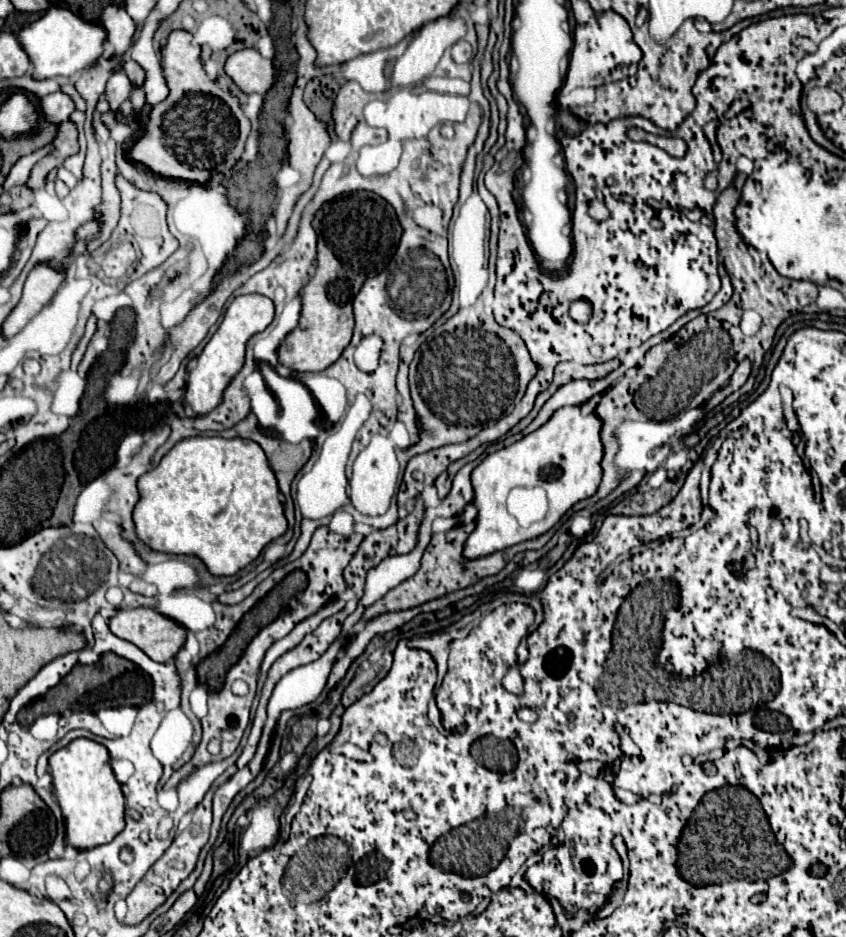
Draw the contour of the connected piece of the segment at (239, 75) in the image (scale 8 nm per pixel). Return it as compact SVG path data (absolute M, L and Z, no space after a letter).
M246 48L238 50L226 60L226 74L246 92L246 94L266 94L274 80L276 68L272 60L264 58L258 50Z

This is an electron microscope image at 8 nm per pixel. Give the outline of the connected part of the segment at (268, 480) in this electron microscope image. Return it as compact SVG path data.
M196 436L196 438L186 438L186 440L180 440L164 458L162 462L158 464L158 468L152 468L148 470L144 476L140 476L138 480L138 488L140 488L140 502L136 504L134 508L134 522L136 522L136 534L140 536L140 540L144 540L152 550L160 550L160 552L168 552L168 554L192 554L192 556L198 556L204 560L204 564L208 566L208 570L214 574L214 576L232 576L236 574L238 570L242 570L244 566L248 566L260 552L262 548L272 542L274 538L280 538L288 524L286 524L286 518L284 518L284 508L282 508L282 502L278 500L280 498L280 488L276 484L276 476L268 464L268 458L264 454L264 450L250 438L220 438L220 436Z

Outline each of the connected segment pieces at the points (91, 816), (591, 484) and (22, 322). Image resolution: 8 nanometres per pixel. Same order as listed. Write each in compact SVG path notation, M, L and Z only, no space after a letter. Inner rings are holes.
M76 738L50 756L54 794L66 820L66 842L80 850L110 842L124 828L124 794L116 780L108 750L88 738Z
M564 406L536 432L486 456L472 472L474 506L478 508L478 516L476 530L466 540L464 556L480 558L524 540L532 540L550 530L578 500L590 498L602 478L600 460L604 456L604 446L600 440L600 428L602 420L594 412L584 416L580 406ZM514 486L542 486L546 490L550 510L544 520L530 528L522 528L516 522L516 518L506 510L506 496Z
M36 264L36 268L32 268L32 272L26 278L22 300L2 324L4 336L8 336L10 340L16 334L20 334L22 328L52 300L62 282L64 282L64 272L48 268L48 264Z

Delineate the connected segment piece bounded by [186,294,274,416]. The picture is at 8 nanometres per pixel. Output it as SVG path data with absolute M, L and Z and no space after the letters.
M246 294L246 296L236 296L234 302L228 306L222 324L210 338L210 342L204 346L202 354L198 356L198 362L194 368L188 372L188 382L186 382L186 404L202 416L204 412L212 412L216 404L220 404L220 396L224 396L224 388L232 382L232 376L240 372L246 356L246 342L268 328L268 324L274 318L274 304L270 298L260 296L260 294Z

